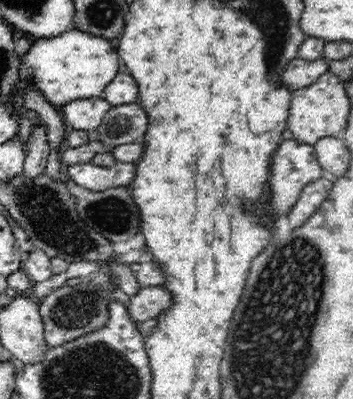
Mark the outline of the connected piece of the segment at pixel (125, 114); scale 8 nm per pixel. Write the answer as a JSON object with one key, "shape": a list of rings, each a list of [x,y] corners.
{"shape":[[[139,101],[111,107],[96,128],[99,141],[115,148],[141,140],[148,126],[145,109]]]}

